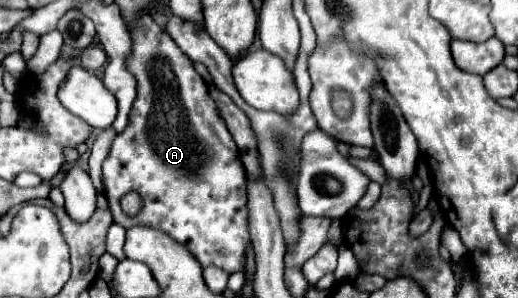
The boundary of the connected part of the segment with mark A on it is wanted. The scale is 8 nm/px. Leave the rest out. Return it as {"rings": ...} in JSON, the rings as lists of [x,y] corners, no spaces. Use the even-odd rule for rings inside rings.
{"rings":[[[143,16],[137,30],[133,28],[131,30],[131,38],[133,38],[133,54],[129,56],[127,60],[127,68],[131,70],[131,74],[137,78],[137,100],[133,104],[133,110],[129,114],[129,124],[127,128],[115,136],[113,140],[113,146],[111,146],[111,154],[109,158],[103,162],[103,182],[105,182],[105,196],[109,200],[109,208],[111,208],[111,214],[113,214],[113,220],[125,228],[131,228],[131,226],[139,226],[139,224],[145,224],[145,226],[153,226],[165,234],[169,234],[173,240],[177,240],[179,244],[183,244],[195,258],[197,262],[205,268],[205,266],[217,266],[221,270],[225,270],[227,274],[233,274],[233,272],[243,272],[245,270],[245,250],[249,246],[249,220],[247,220],[247,174],[245,174],[245,166],[237,154],[237,146],[229,134],[229,130],[225,128],[225,122],[223,118],[219,116],[219,110],[217,110],[217,104],[213,102],[211,94],[209,94],[209,88],[205,84],[205,80],[197,74],[197,70],[193,68],[193,62],[189,56],[185,56],[181,52],[181,48],[171,40],[171,36],[167,36],[159,24],[151,18],[151,16]],[[127,192],[137,192],[143,200],[143,206],[141,206],[141,212],[137,214],[137,218],[129,218],[121,206],[119,206],[119,200],[121,196],[125,196]]]}

